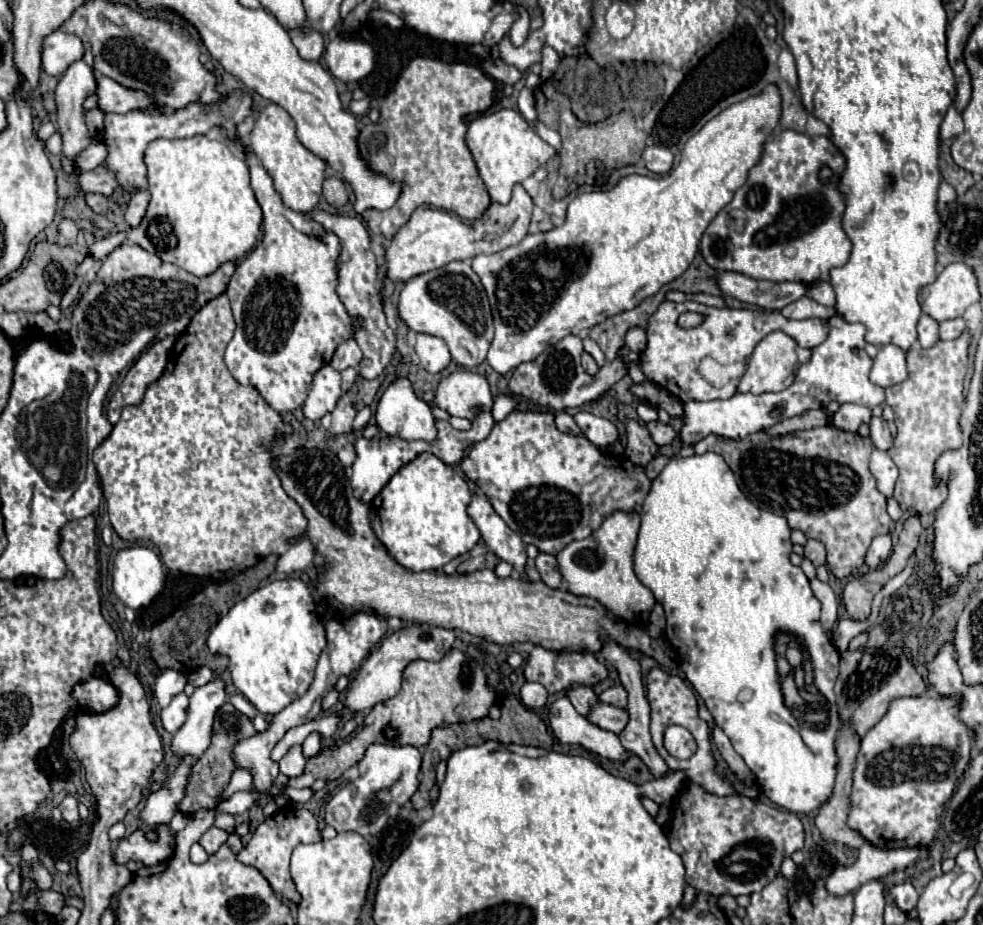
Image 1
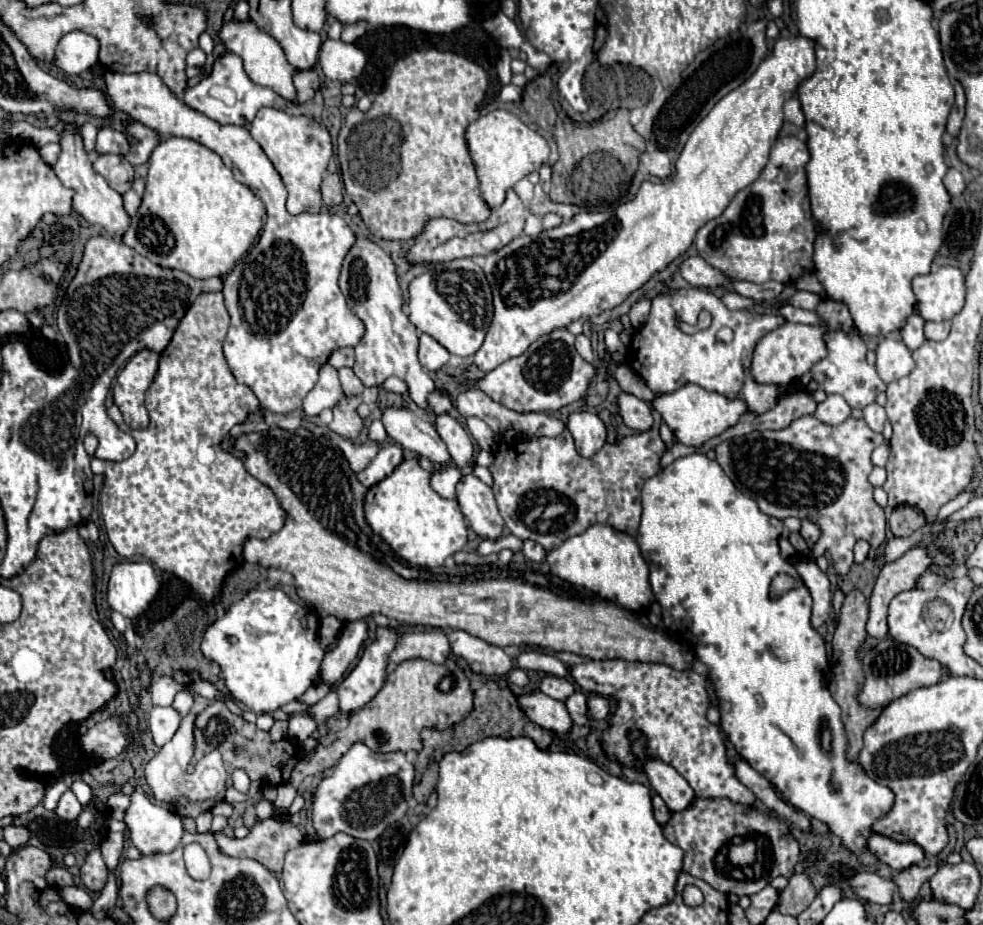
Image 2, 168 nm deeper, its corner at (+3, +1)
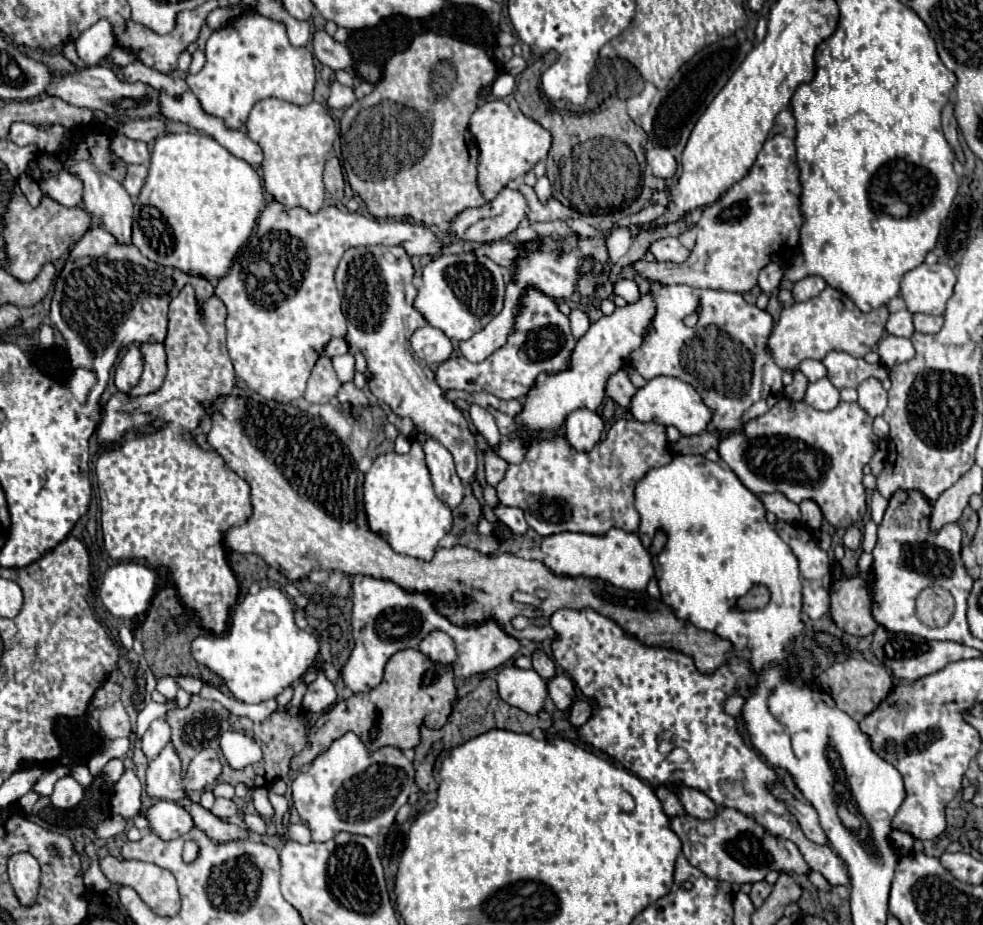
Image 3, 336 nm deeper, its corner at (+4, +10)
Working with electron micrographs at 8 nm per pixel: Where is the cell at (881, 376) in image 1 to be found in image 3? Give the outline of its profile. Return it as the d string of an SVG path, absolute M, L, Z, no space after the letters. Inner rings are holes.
M884 336L878 344L878 354L880 360L886 368L892 368L896 364L902 364L906 360L914 358L914 346L908 338L900 336Z

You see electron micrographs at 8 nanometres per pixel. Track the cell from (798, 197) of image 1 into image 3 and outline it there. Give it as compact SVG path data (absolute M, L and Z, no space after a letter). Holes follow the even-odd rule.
M776 134L766 140L748 174L736 182L720 200L706 206L696 224L696 246L682 264L638 260L632 268L648 282L686 284L728 292L748 292L758 282L758 272L768 264L790 264L798 254L800 214L800 170L794 140Z

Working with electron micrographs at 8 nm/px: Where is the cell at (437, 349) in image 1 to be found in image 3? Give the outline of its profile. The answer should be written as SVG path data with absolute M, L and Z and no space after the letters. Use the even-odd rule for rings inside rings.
M430 324L416 330L410 336L410 346L412 346L414 354L420 360L424 360L426 364L440 364L440 362L448 360L454 350L452 340L442 330L434 328Z

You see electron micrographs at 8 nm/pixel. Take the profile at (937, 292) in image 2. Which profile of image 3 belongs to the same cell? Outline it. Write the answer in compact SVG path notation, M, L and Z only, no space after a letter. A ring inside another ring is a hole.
M920 264L918 268L904 274L900 284L900 296L906 308L916 314L944 314L946 302L952 296L956 274L948 264Z

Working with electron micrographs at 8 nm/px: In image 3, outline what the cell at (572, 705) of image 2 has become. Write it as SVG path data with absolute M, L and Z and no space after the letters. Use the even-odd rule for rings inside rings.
M556 674L548 680L548 696L560 710L568 710L574 700L574 684L566 674Z

